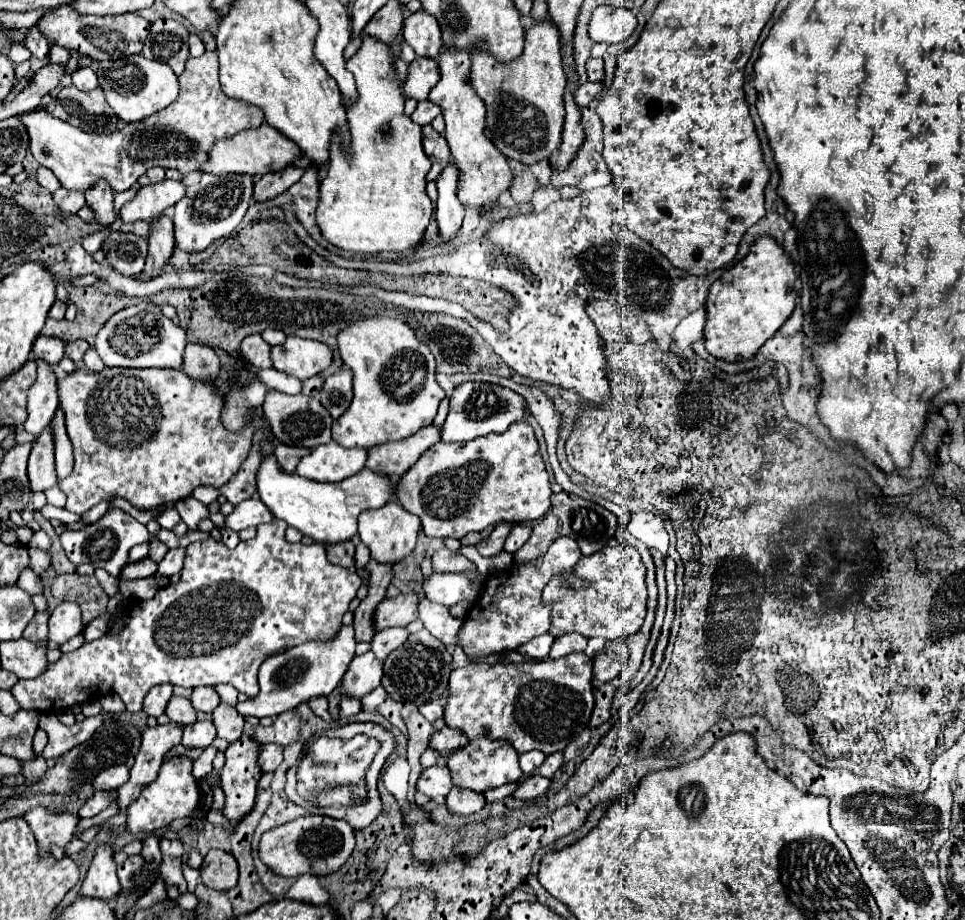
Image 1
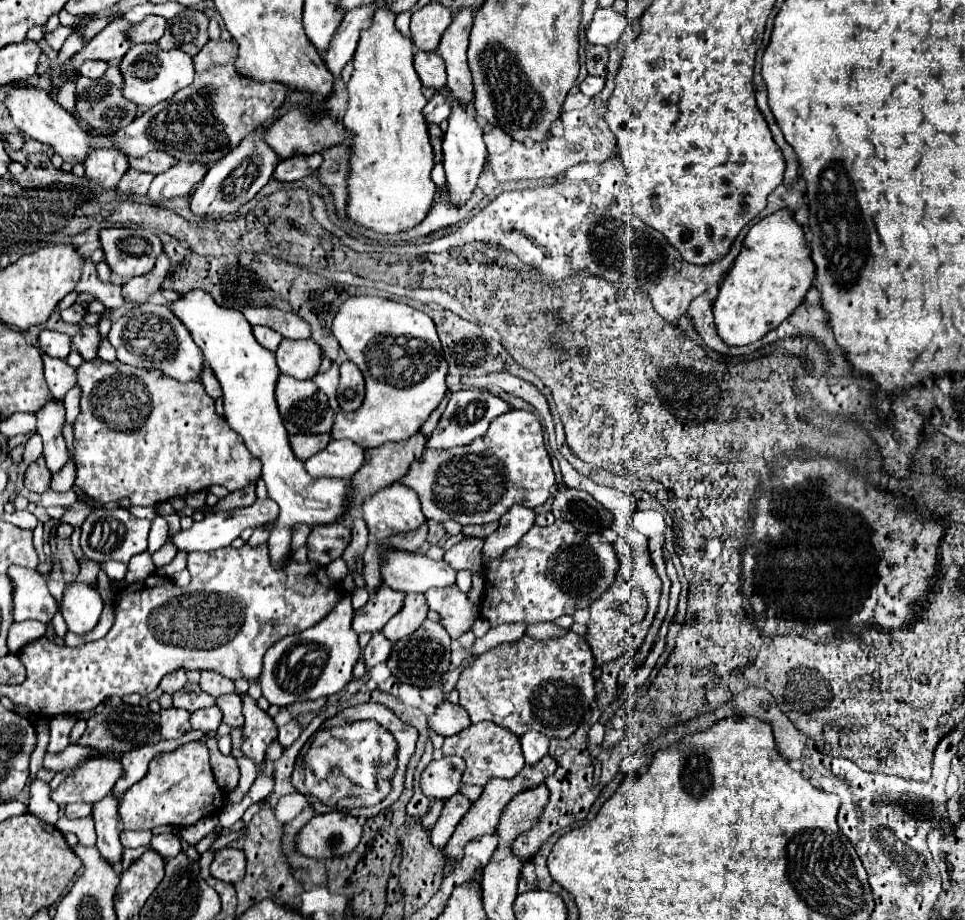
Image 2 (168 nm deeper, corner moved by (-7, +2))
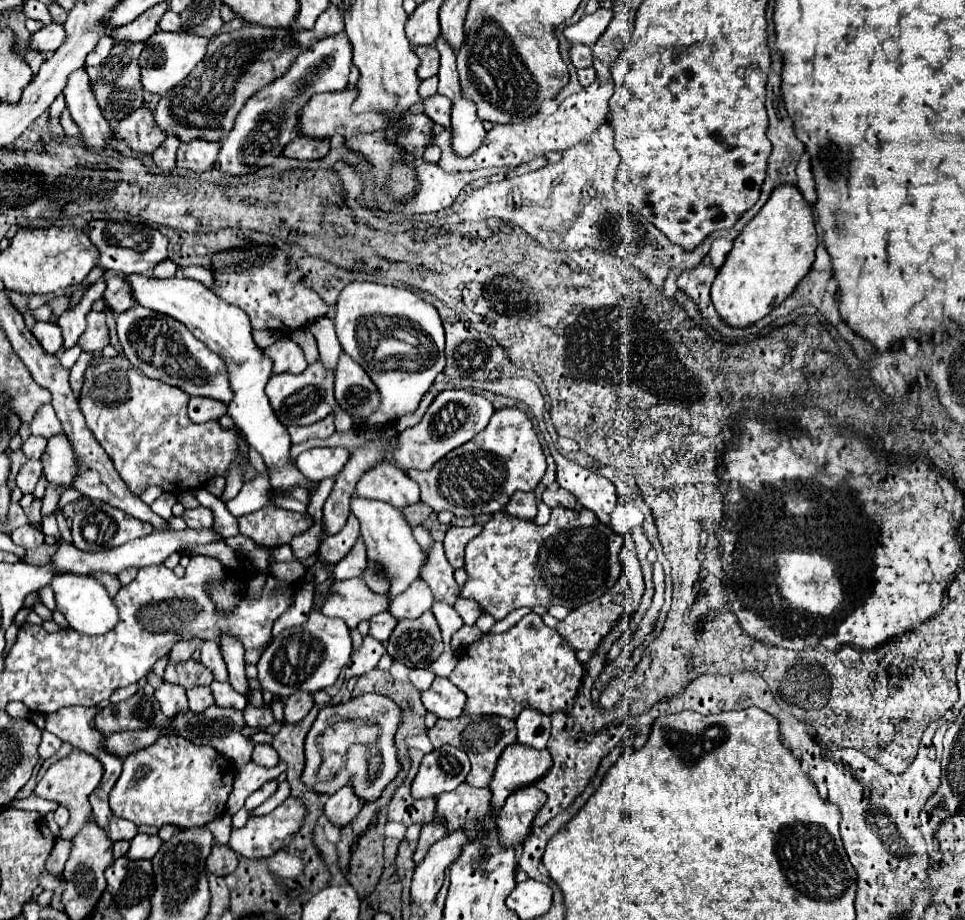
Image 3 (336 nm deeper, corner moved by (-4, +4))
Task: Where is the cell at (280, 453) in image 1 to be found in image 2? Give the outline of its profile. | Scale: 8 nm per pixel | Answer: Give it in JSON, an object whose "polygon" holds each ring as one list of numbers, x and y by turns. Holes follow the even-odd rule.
{"polygon":[[324,433,324,435,292,435,290,443,292,443,296,457,306,461,308,457,312,457,312,453,322,451,330,443,330,439,332,439,330,433]]}

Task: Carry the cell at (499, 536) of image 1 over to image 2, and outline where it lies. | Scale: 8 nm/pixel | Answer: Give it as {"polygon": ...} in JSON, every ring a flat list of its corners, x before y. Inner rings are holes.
{"polygon":[[514,505,500,517,500,527,486,537,484,543,484,563,496,555,502,555,504,549,512,547,520,537,524,537,534,525,534,509,524,505]]}

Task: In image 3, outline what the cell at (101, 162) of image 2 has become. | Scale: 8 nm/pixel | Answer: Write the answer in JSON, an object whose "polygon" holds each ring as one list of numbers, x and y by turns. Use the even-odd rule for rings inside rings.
{"polygon":[[85,67,69,75,63,95,67,101,67,109,71,113,71,119,81,129,85,149,89,151,109,149,113,139,113,127,101,115,101,109,89,87,89,77,85,73]]}

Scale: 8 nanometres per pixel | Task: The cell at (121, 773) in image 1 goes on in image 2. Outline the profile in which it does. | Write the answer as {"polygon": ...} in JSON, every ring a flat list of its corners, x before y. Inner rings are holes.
{"polygon":[[92,759,72,769,68,777,50,793,52,801,58,805,68,803,96,803,112,791,114,783,122,775,122,765,116,759]]}

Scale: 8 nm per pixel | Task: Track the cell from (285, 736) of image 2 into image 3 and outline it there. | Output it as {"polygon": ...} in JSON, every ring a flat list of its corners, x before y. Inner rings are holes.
{"polygon":[[295,693,285,701,285,723,301,721,311,707,313,707,313,699,309,693]]}

